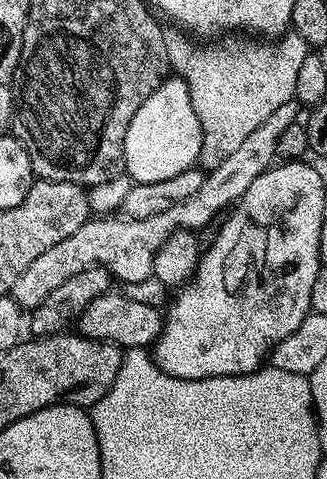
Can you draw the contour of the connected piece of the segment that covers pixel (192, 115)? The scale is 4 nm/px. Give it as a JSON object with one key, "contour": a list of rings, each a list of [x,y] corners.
{"contour":[[[167,78],[133,114],[129,130],[125,130],[123,143],[123,166],[126,175],[136,184],[141,182],[165,182],[185,170],[199,164],[203,131],[189,98],[187,83],[178,78]]]}

